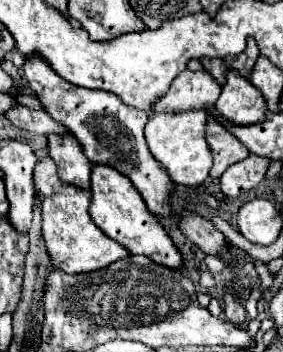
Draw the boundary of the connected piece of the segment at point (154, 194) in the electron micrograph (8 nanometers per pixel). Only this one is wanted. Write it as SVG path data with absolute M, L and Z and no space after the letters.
M40 57L26 59L24 63L24 77L30 85L30 89L40 97L46 111L68 131L78 139L78 143L84 149L84 155L94 165L110 165L112 169L126 175L132 185L138 189L142 199L146 201L148 209L152 213L168 215L170 207L170 189L172 181L166 173L166 169L152 157L146 139L144 139L144 125L148 121L148 115L124 105L116 95L108 91L92 91L76 85L68 85L62 77L56 77L52 73L50 65L42 61Z

